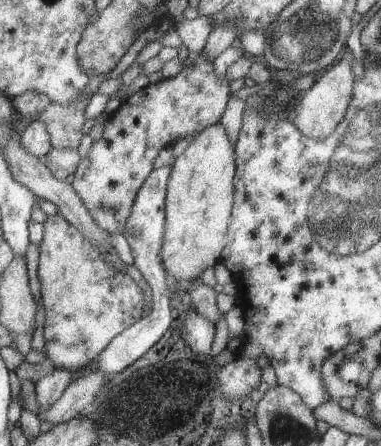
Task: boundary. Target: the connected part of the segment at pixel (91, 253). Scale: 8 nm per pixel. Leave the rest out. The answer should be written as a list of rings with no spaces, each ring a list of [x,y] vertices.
[[[49,215],[43,224],[45,232],[38,246],[40,248],[38,277],[42,284],[40,292],[45,315],[43,352],[55,369],[73,373],[81,371],[101,355],[115,336],[135,322],[139,322],[139,318],[143,316],[145,298],[135,280],[125,271],[113,268],[102,257],[101,251],[86,239],[78,228],[67,222],[63,215]]]

